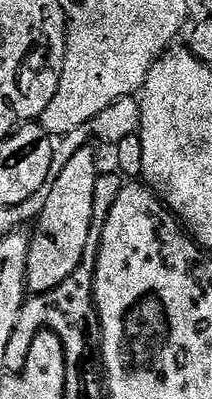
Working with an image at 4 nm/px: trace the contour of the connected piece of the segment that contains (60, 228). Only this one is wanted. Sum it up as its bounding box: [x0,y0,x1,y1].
[26,146,100,293]

